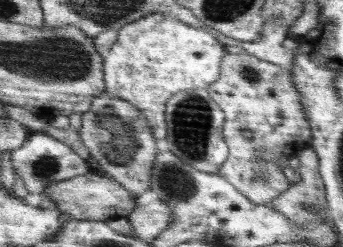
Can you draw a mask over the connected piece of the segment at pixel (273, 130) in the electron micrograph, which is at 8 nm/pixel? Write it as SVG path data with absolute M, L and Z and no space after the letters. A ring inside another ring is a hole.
M245 51L226 53L219 77L207 91L225 114L223 135L229 155L218 168L218 175L229 180L253 204L269 205L291 187L279 159L309 148L314 139L313 126L301 102L293 72ZM243 129L249 129L252 137L242 136Z

